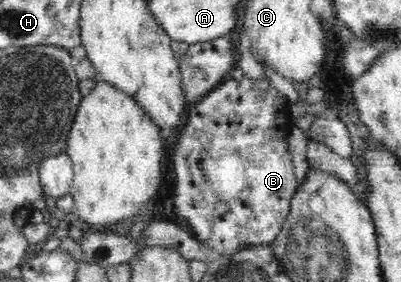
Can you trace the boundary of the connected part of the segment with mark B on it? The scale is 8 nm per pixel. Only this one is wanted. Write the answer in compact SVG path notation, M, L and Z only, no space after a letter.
M235 73L224 79L208 95L202 97L188 109L188 122L181 127L180 135L174 143L174 173L176 178L176 187L174 187L173 207L174 212L186 219L189 229L196 236L196 240L203 245L208 245L210 249L220 257L236 254L240 249L249 247L249 245L260 245L260 243L273 243L281 232L283 223L288 217L290 209L290 199L298 187L298 181L294 175L294 165L292 157L288 151L286 137L291 132L290 102L272 83L265 78L248 78L247 76Z

